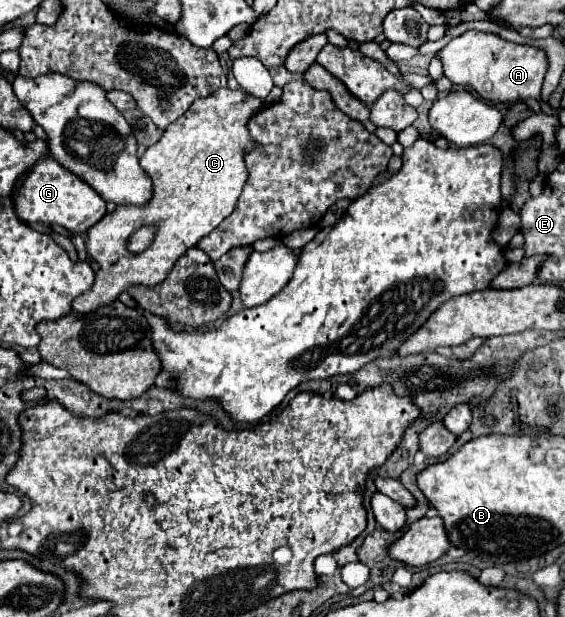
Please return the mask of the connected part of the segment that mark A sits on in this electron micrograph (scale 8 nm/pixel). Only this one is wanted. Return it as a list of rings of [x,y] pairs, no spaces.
[[[468,30],[450,40],[450,44],[440,50],[440,56],[444,64],[444,76],[450,78],[452,84],[474,88],[486,100],[506,104],[520,98],[540,100],[544,76],[548,72],[548,56],[536,46],[510,42],[494,32]]]

